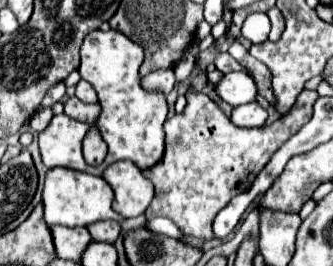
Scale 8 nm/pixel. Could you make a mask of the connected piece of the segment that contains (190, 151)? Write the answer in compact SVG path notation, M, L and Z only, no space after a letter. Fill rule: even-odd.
M303 90L295 106L275 120L271 126L263 128L239 128L235 126L223 110L205 94L187 92L187 106L183 114L177 114L165 122L165 142L167 150L161 162L147 168L143 174L155 186L155 198L147 208L147 220L165 216L177 224L177 228L189 236L211 240L215 216L231 202L233 196L241 194L251 186L255 174L271 160L271 156L295 136L313 114L313 104L317 98L315 90Z

